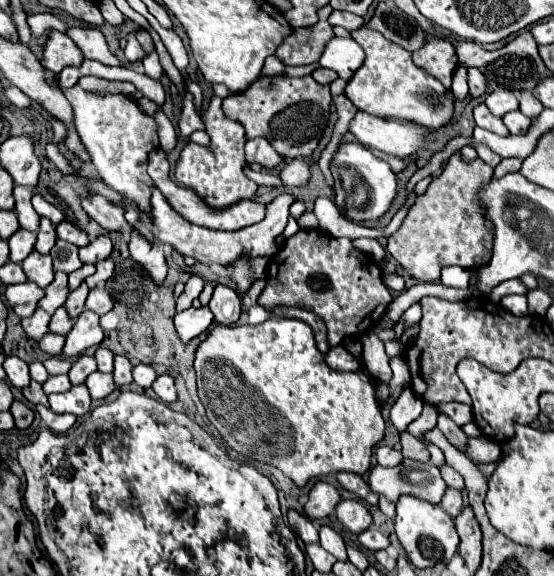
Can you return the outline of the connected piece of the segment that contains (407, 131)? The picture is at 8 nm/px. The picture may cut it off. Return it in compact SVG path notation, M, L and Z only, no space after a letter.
M358 111L350 121L350 133L366 147L392 153L400 159L412 157L424 145L424 133L420 125L402 123L394 119L380 119Z

